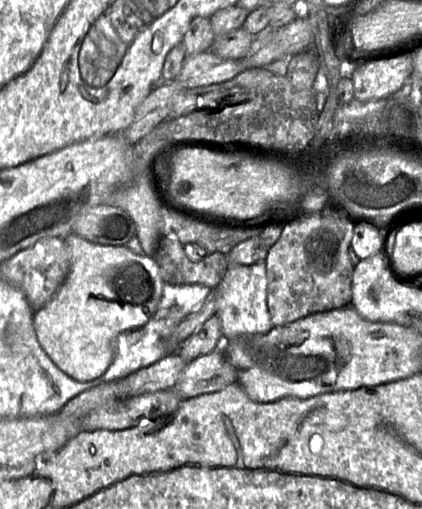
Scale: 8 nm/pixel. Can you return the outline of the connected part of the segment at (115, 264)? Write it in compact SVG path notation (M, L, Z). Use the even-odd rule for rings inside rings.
M75 234L64 238L70 257L69 273L51 300L34 313L37 339L52 361L71 378L86 382L98 378L114 358L114 340L123 331L144 326L155 315L164 281L152 256L138 255L126 245L100 245Z

